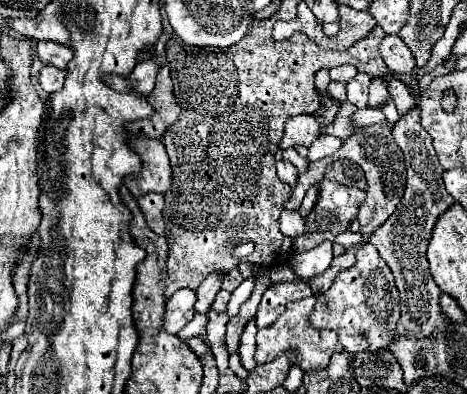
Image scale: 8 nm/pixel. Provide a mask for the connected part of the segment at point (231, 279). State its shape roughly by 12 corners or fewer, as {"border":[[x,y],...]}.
{"border":[[238,269],[226,273],[222,289],[232,291],[242,283]]}

